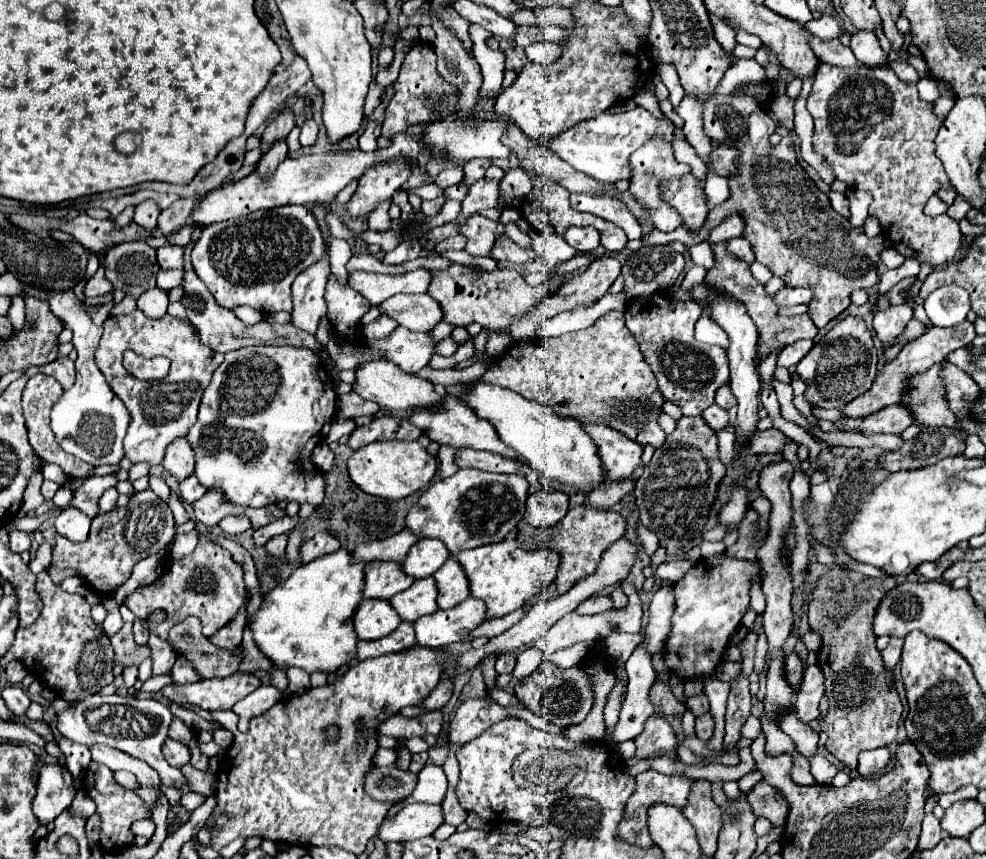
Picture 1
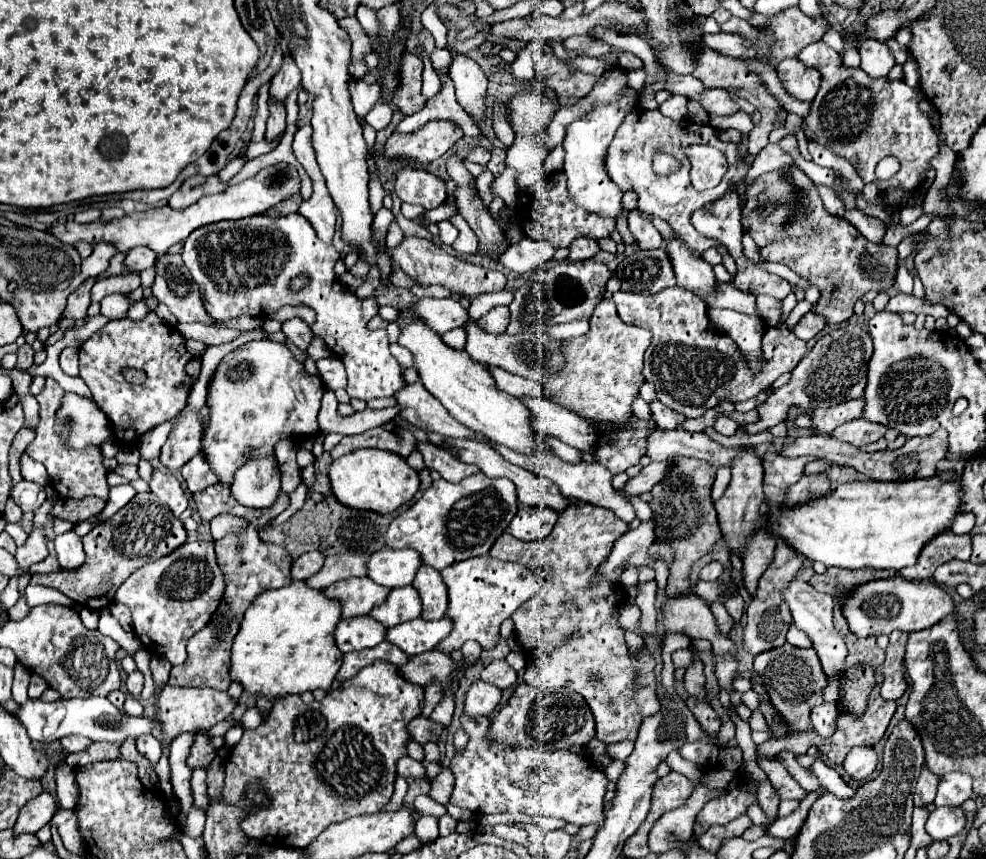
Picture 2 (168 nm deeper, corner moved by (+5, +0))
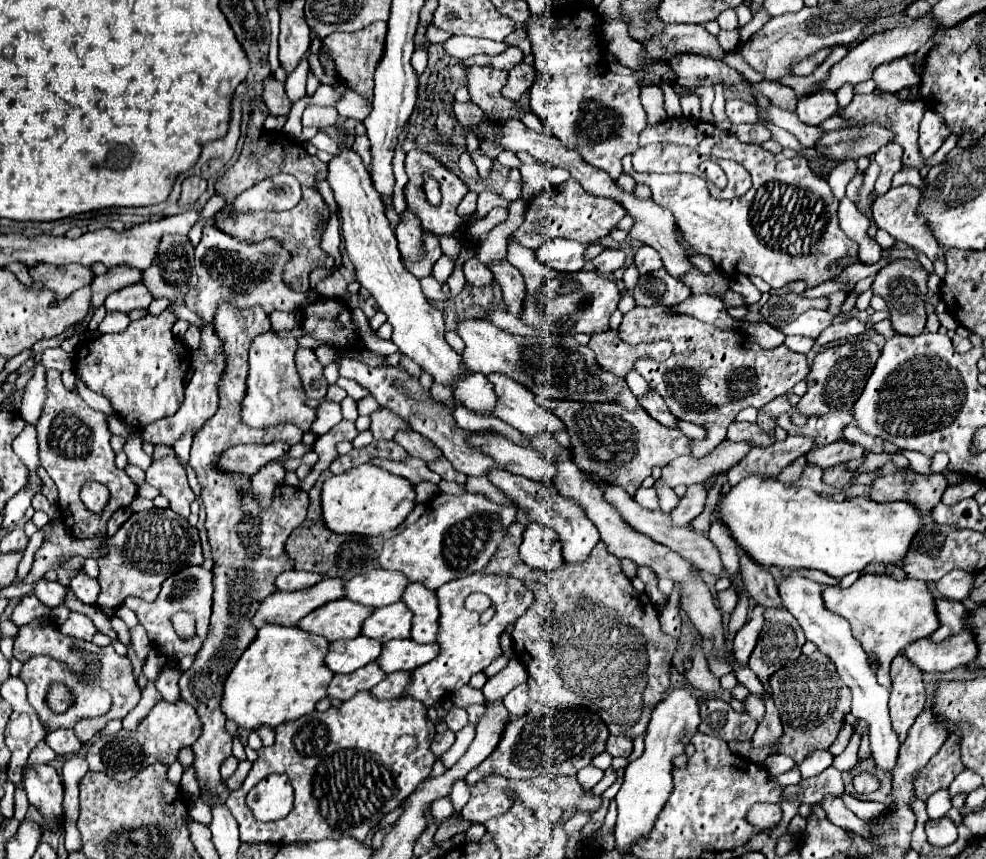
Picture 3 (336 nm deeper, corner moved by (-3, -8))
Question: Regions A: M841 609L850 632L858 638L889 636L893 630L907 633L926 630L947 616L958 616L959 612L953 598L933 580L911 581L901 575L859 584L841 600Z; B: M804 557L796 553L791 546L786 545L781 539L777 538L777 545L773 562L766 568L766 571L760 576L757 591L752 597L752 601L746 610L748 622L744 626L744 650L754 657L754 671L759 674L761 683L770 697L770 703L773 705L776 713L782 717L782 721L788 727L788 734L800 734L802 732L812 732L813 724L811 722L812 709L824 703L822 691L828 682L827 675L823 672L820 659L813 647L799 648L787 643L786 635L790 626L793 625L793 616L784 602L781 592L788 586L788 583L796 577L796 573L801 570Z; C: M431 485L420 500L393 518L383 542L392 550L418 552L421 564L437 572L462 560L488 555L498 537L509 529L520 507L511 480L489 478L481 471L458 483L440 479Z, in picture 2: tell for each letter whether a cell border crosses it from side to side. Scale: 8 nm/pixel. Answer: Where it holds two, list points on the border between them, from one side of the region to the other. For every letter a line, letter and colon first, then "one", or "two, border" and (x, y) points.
A: one
B: two, border (787, 643), (780, 647), (762, 651), (754, 657)
C: one

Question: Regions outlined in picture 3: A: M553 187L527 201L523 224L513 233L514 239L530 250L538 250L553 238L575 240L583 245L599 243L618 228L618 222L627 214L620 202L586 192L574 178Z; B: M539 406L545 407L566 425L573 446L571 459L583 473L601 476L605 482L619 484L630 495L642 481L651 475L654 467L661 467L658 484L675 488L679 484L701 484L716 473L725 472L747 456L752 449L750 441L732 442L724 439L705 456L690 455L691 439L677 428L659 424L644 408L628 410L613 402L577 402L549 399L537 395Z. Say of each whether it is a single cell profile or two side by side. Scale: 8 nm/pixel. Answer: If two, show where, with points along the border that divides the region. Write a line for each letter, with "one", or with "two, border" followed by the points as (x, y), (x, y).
A: one
B: two, border (689, 454), (679, 455), (661, 467)

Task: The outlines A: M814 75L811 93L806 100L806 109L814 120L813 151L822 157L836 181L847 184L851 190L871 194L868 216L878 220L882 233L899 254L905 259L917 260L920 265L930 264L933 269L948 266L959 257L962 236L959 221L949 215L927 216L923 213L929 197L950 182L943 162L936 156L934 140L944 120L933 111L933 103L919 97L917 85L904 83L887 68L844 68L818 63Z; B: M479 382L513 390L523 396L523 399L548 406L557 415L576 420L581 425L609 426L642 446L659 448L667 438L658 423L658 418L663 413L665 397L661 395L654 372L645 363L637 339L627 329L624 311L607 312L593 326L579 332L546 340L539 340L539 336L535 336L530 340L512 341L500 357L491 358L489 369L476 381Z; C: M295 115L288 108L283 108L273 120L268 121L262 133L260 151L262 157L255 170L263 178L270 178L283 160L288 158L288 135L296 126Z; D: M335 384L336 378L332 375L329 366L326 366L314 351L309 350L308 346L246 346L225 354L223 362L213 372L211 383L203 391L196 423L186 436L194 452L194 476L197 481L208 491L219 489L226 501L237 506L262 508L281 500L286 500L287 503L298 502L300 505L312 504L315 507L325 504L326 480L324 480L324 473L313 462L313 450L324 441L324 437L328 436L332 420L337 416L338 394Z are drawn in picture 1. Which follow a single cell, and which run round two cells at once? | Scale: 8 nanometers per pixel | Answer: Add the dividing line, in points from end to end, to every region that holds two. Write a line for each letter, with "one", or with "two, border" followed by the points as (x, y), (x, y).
A: one
B: one
C: two, border (286, 140), (284, 138), (279, 139), (262, 155)
D: one

